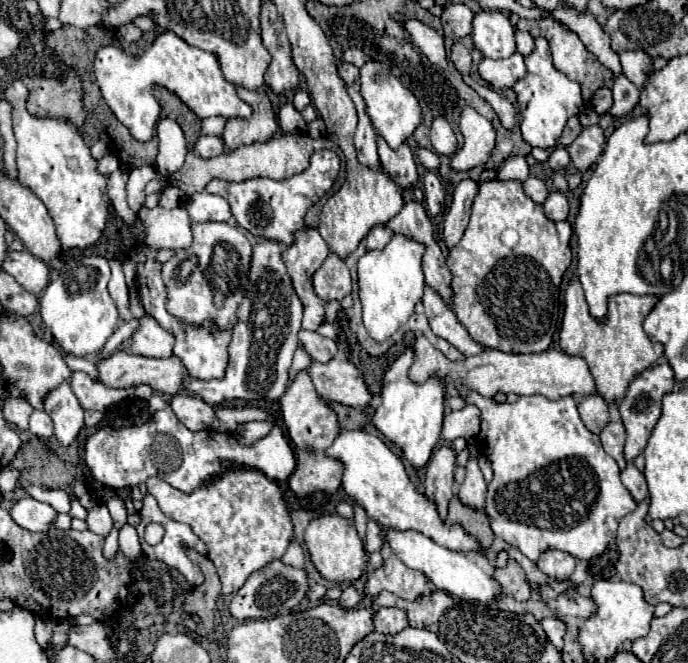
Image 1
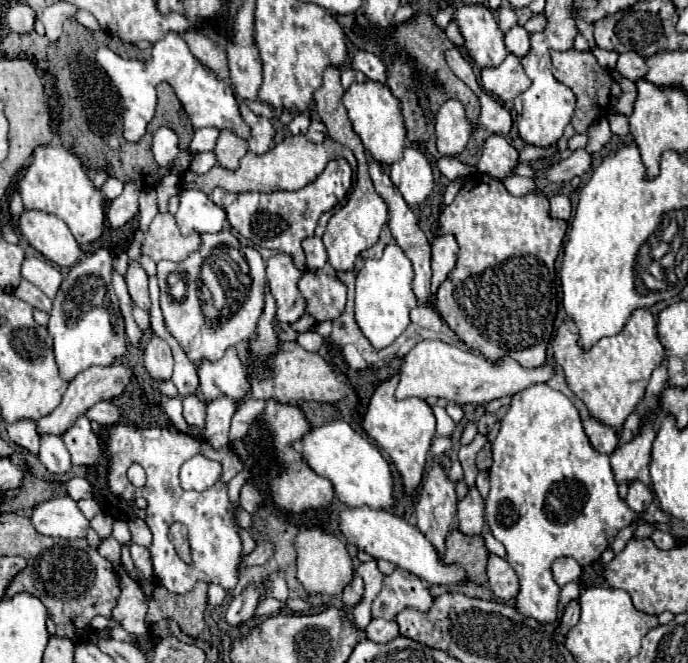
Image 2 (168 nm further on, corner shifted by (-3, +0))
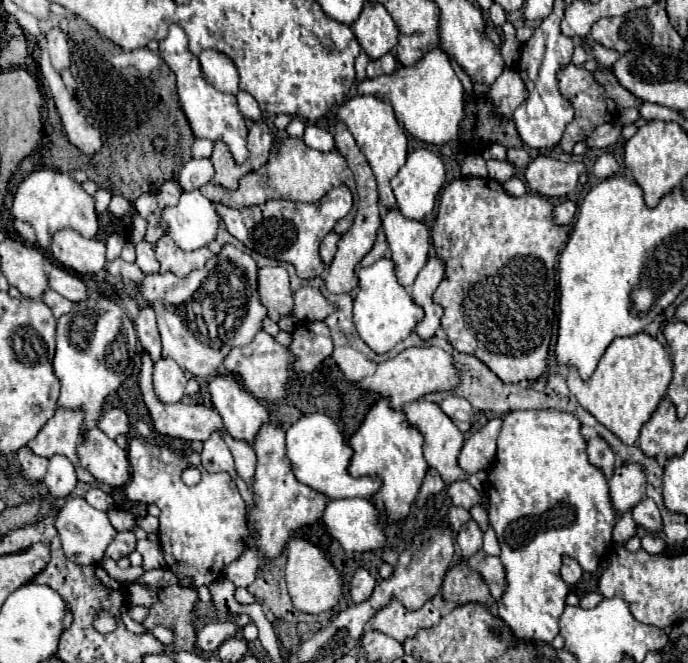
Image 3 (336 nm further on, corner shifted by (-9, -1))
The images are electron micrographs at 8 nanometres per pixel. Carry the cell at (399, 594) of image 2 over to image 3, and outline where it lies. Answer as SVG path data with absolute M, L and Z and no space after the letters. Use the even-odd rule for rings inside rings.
M390 601L384 609L380 609L372 619L372 629L382 631L400 643L408 637L416 635L422 627L432 627L440 621L440 611L432 605L432 601L426 601L420 609L410 611L400 605L400 601Z

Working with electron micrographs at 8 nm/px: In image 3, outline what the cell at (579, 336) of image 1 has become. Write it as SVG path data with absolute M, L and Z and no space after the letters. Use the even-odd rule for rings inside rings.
M644 331L634 337L614 339L588 381L584 381L572 367L568 367L566 377L570 393L578 399L578 403L626 445L634 445L638 441L640 427L650 419L658 401L666 395L670 379L672 361L668 353Z

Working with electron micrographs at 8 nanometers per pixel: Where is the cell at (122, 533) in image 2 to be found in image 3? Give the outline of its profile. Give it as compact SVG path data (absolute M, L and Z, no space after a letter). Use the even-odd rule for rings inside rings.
M142 539L136 543L136 551L144 557L142 567L144 569L156 569L156 567L164 567L164 557L162 557L162 549L158 543L152 543L148 539Z

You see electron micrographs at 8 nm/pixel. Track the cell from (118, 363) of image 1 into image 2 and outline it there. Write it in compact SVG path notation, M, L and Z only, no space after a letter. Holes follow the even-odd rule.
M112 364L110 368L88 368L86 372L80 372L68 386L62 402L44 418L40 418L36 422L36 430L38 434L56 434L56 436L62 436L70 426L74 426L74 422L86 414L86 410L90 406L94 406L96 402L100 400L110 400L110 398L116 398L124 392L126 384L130 382L130 374L132 374L132 368L130 366L124 366L124 364Z

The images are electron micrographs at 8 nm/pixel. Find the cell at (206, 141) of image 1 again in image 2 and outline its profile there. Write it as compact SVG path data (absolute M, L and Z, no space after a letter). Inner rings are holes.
M214 152L194 154L194 158L192 158L190 166L188 166L188 172L194 172L194 174L206 174L214 164L216 164L216 160L214 160Z

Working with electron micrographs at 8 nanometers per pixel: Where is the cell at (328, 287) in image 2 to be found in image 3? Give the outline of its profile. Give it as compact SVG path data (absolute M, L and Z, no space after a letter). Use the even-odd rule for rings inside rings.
M300 287L294 293L294 317L298 321L324 321L330 313L336 311L336 305L324 297L316 287Z

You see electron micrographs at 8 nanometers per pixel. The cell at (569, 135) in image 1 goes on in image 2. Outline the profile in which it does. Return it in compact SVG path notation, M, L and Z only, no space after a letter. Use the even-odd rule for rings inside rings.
M568 50L568 52L556 52L556 60L552 60L552 74L558 82L566 84L574 94L576 94L576 114L570 120L570 124L566 126L562 138L556 142L558 152L568 148L568 140L578 134L578 132L586 132L596 120L604 118L608 108L610 108L610 86L612 86L612 76L608 70L604 70L592 52L578 52L578 50Z

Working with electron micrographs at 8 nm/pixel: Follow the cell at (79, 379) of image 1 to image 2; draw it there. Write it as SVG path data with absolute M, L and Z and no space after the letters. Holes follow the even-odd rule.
M98 402L86 412L86 418L98 422L104 428L110 428L110 426L114 426L118 422L120 414L118 414L118 410L116 410L116 406L112 402Z

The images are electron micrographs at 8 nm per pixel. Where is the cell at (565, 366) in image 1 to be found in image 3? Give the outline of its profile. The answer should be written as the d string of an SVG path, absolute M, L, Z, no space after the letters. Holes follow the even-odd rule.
M410 347L402 353L398 353L396 357L384 361L378 365L376 373L362 379L358 383L362 389L368 391L376 391L384 397L390 399L390 405L394 409L404 407L406 403L418 401L428 393L436 393L436 391L454 391L456 385L460 385L460 369L456 369L456 361L452 355L448 355L444 349L440 347Z

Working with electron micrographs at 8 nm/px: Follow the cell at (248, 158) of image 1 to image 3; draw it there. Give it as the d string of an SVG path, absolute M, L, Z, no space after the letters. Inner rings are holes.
M288 137L276 157L272 157L264 167L260 167L256 173L246 173L238 185L238 189L224 189L222 185L216 185L214 181L210 181L208 185L204 185L200 191L204 193L204 197L208 197L212 203L224 203L228 207L240 209L240 207L248 207L248 205L260 205L266 203L270 199L288 199L288 201L302 201L302 203L314 203L320 197L324 197L330 189L334 189L336 185L346 183L353 194L352 215L350 215L350 223L346 225L348 229L352 226L359 197L357 194L356 183L352 177L352 171L348 169L344 157L334 149L328 153L310 149L302 139L296 137Z

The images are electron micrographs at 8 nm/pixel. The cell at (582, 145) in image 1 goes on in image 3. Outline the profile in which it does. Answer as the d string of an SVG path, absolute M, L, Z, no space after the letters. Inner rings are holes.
M536 157L526 167L526 185L544 197L562 197L576 189L578 177L586 171L580 161L560 161L554 157Z

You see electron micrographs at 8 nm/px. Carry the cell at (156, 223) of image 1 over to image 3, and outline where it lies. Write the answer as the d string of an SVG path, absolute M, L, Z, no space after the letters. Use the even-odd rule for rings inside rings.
M164 233L158 239L154 251L156 251L156 257L158 257L160 265L162 265L160 271L164 273L164 271L170 269L172 273L176 273L180 277L190 273L192 269L204 267L204 263L212 257L212 251L208 247L200 247L200 249L196 249L192 253L176 249L176 243L172 241L172 237L168 237L168 233Z

